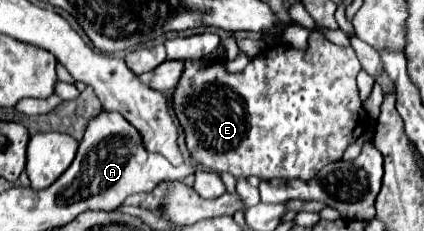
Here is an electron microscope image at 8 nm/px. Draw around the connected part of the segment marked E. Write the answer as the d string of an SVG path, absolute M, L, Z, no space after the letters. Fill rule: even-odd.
M311 33L309 35L309 51L293 51L293 47L283 45L283 47L271 47L265 53L257 55L255 59L249 61L249 65L241 71L241 73L227 73L225 71L225 63L203 63L201 61L189 61L179 85L175 89L173 95L173 109L175 115L187 135L187 149L195 153L195 159L205 167L211 169L215 173L223 173L229 171L235 177L249 177L249 175L261 175L265 181L269 179L277 179L277 177L285 177L285 179L313 179L321 167L325 167L327 163L339 161L343 157L343 151L367 129L367 113L361 107L361 99L359 99L359 89L357 89L357 73L361 71L361 63L355 55L355 51L351 47L339 47L335 43L331 43L327 37L323 37L321 33Z

